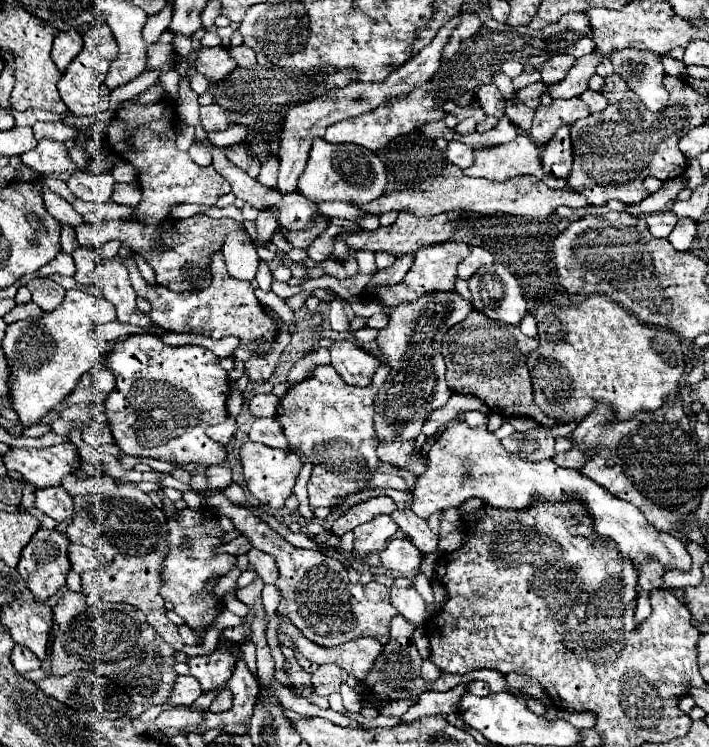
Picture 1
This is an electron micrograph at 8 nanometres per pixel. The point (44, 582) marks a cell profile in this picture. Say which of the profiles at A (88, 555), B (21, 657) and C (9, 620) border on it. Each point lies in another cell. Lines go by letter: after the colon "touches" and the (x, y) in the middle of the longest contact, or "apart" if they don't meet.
A: touches (68, 556)
B: apart
C: touches (37, 600)

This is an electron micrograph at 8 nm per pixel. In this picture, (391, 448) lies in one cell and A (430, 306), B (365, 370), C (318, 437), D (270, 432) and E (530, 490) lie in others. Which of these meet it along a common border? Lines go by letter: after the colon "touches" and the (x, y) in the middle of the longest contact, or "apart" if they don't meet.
A: touches (397, 439)
B: apart
C: touches (376, 451)
D: apart
E: touches (425, 466)

